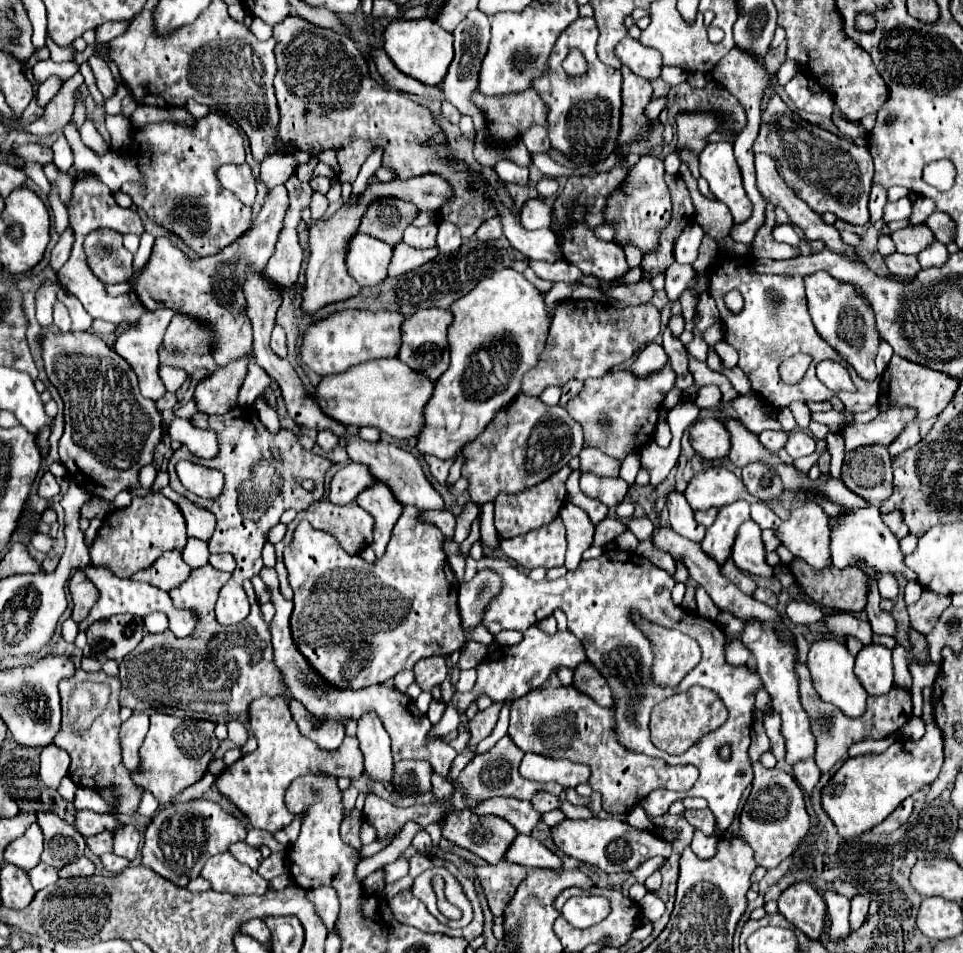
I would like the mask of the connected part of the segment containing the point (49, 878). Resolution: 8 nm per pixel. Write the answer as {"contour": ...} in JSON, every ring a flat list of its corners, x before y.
{"contour":[[41,862,41,864,37,864,29,872,29,880,31,880,31,884,33,884,35,890,43,890,43,888,55,884,59,880,59,874,57,874,55,868,51,868,51,866,47,866,47,864]]}

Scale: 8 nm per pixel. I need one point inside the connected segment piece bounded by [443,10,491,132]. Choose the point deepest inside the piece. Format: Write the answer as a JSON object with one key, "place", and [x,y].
{"place":[471,36]}

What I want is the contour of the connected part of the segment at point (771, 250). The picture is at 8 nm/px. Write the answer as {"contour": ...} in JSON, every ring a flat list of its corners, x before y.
{"contour":[[767,206,767,220,765,224,759,228,755,240,753,240,753,256,755,258,777,258,777,260,789,260,795,256,801,256,801,250,797,246,787,246,787,244,779,244,773,240,771,230,775,226,775,214,773,214,775,206]]}

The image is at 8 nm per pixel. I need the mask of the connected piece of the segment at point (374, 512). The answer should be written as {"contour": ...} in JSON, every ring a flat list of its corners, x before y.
{"contour":[[371,484,371,488,365,488,357,496,357,504,375,518,375,538,371,548,375,550,375,556,381,558,391,538,391,530,403,512,403,506,393,498,385,484]]}

